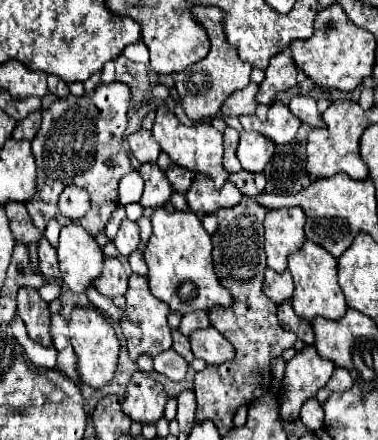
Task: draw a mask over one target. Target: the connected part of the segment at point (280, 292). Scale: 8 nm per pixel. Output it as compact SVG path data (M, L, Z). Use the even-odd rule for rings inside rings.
M270 268L266 270L266 278L264 278L264 294L276 302L276 304L282 304L284 300L290 300L292 298L292 276L290 272L282 272L280 276L276 276Z

